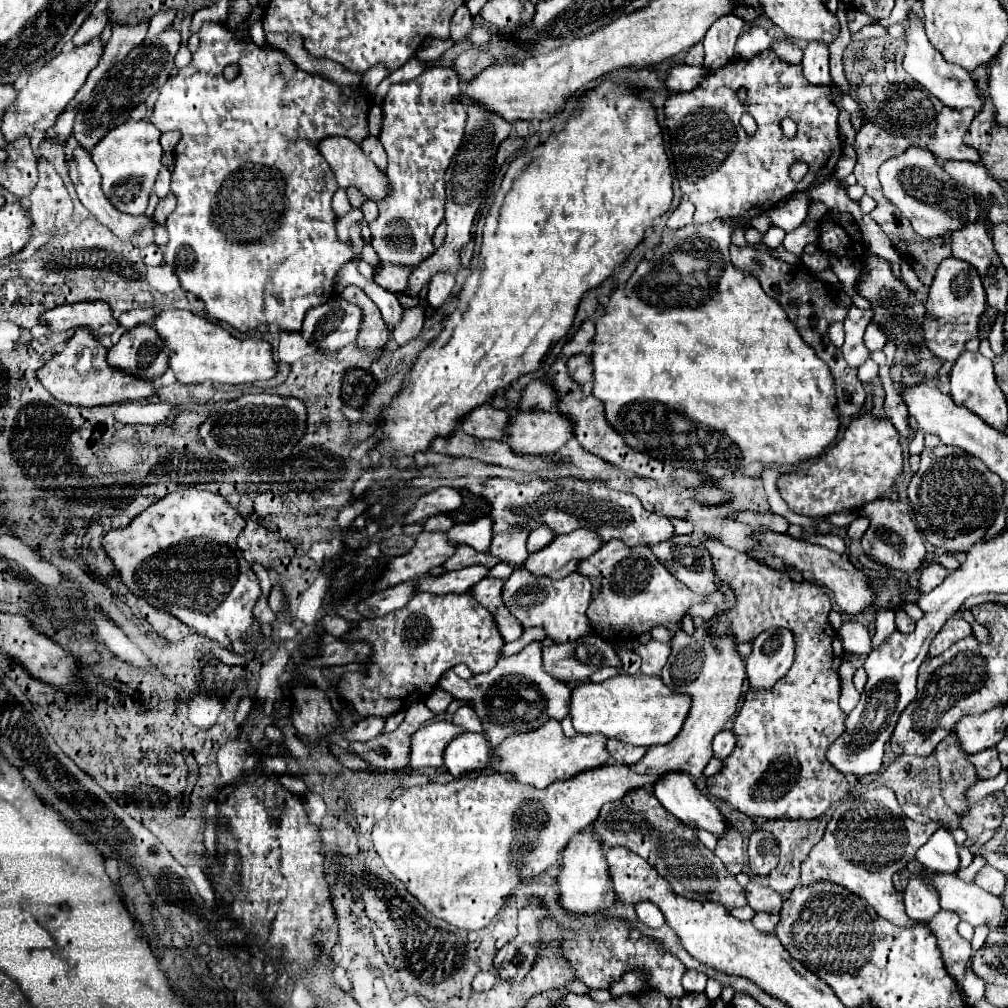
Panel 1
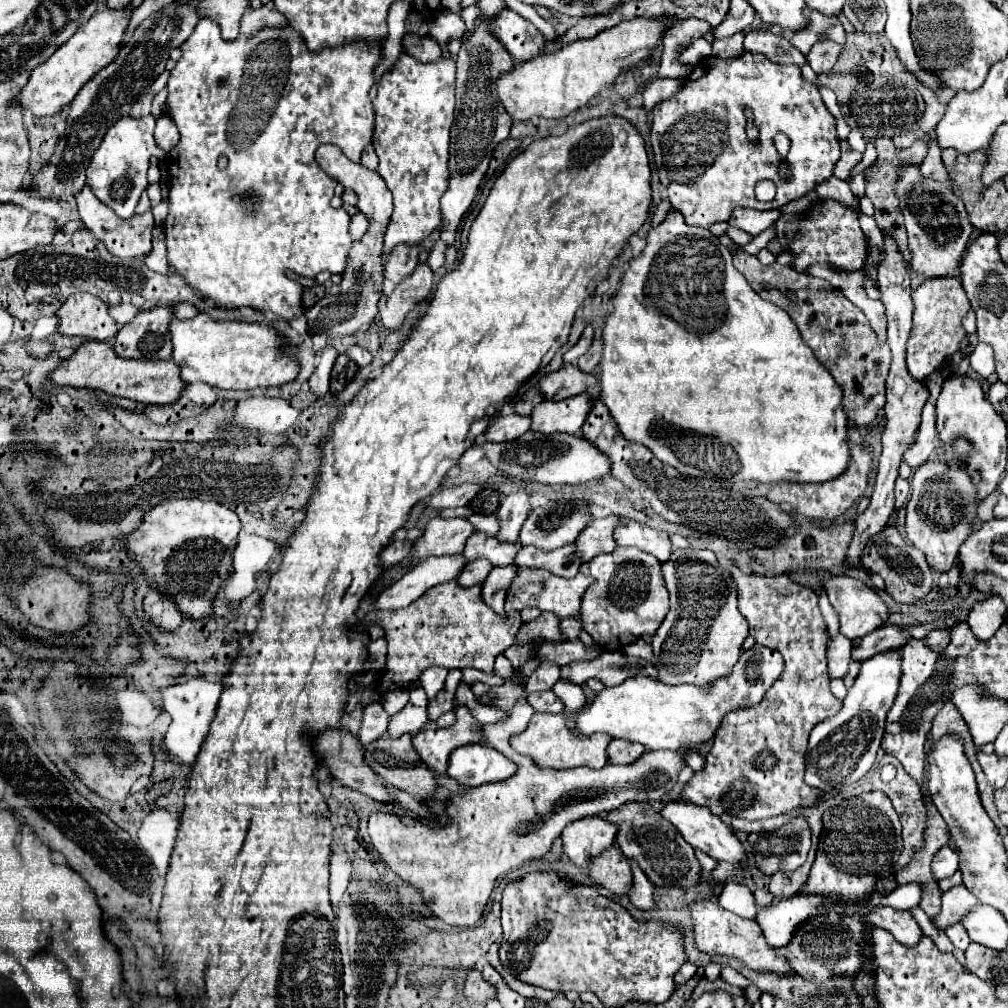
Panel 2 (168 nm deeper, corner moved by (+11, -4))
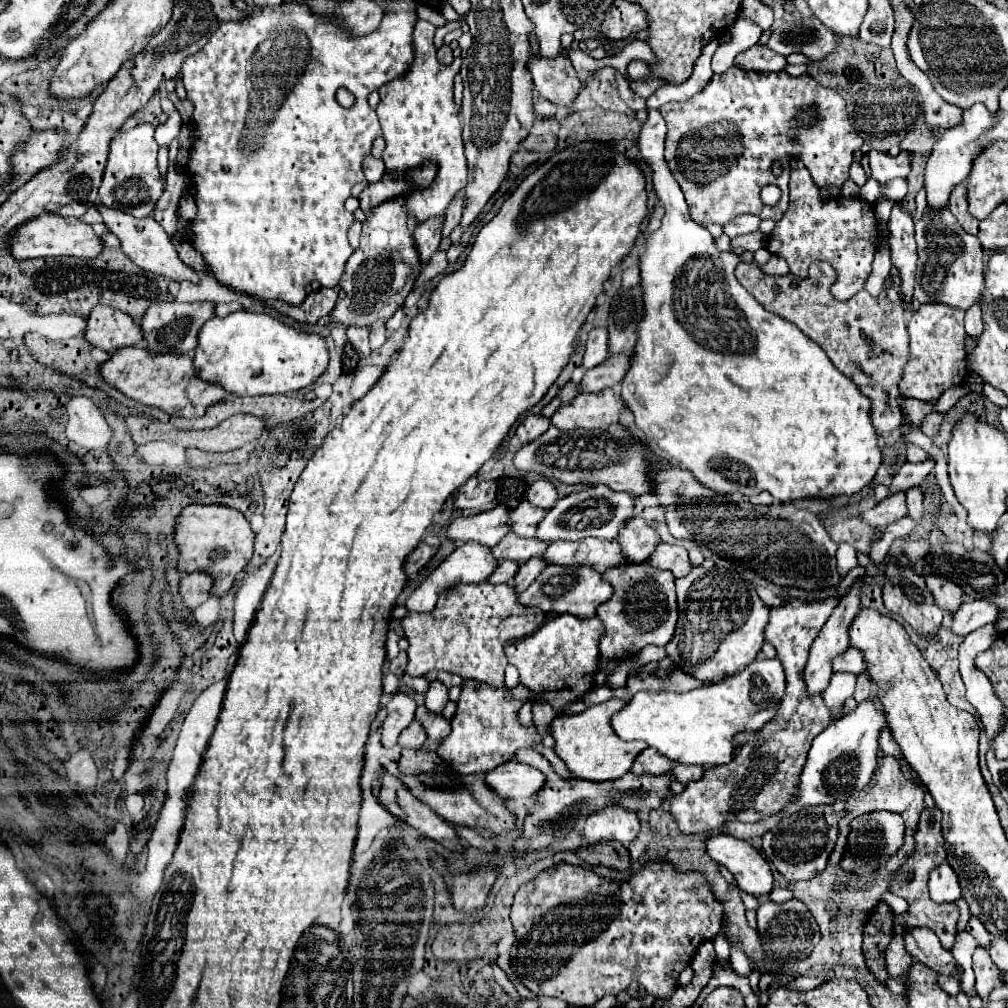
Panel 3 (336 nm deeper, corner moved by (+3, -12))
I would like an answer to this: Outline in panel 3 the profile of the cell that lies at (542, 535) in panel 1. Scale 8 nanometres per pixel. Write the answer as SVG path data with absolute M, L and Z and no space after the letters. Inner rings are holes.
M591 486L583 492L569 494L547 512L543 522L537 528L537 536L545 542L555 542L555 540L579 540L587 536L603 538L603 540L615 540L619 530L627 524L627 520L633 518L633 496L629 492L615 492L607 486ZM587 518L587 526L579 530L579 522Z

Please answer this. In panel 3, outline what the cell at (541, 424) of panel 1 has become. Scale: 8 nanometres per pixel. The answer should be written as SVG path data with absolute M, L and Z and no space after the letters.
M605 388L593 394L579 394L573 402L561 406L553 414L551 424L561 430L575 430L575 428L603 430L615 424L625 408L627 406L623 398L613 388Z

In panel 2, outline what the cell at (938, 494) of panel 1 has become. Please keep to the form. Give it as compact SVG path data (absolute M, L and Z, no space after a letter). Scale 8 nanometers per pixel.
M929 460L915 470L915 474L911 478L911 498L907 502L907 522L905 522L907 538L913 542L915 548L919 548L925 554L929 566L935 572L947 572L951 566L955 566L959 546L973 532L979 504L981 502L977 500L977 488L975 488L971 476L963 470L963 466L951 466L947 462Z

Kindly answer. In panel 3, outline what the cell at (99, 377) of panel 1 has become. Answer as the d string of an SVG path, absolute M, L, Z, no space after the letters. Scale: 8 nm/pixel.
M135 346L113 352L101 366L101 376L125 396L181 418L199 418L211 404L225 400L229 394L225 388L201 380L189 354L151 354L149 350Z

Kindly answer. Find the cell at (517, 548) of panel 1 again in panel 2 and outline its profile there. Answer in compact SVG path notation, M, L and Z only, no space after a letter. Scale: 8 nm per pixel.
M525 492L509 494L497 510L499 532L495 534L495 538L499 542L513 542L515 544L529 510L531 510L531 504L529 504L529 496Z

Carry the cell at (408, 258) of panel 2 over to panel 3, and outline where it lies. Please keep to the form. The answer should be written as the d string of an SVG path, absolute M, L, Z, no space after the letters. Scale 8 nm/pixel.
M443 216L441 218L429 218L427 222L419 222L415 226L413 238L417 244L417 250L421 254L421 262L427 262L429 256L439 248L441 242L441 230L443 230Z

